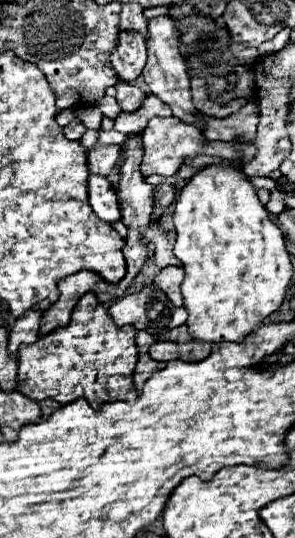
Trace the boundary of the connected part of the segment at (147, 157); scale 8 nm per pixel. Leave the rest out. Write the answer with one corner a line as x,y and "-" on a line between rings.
174,116
152,118
148,122
144,134
142,134
142,144
144,144
144,158
142,158
140,168
142,168
144,176
152,176
152,174
174,176
186,158
194,158
198,154
222,156
226,160
234,160
236,156
240,156
242,164
246,164
254,156
252,144
236,144
236,142
208,142
206,144
204,134
196,126
186,124
186,122
182,122
182,120
174,118

